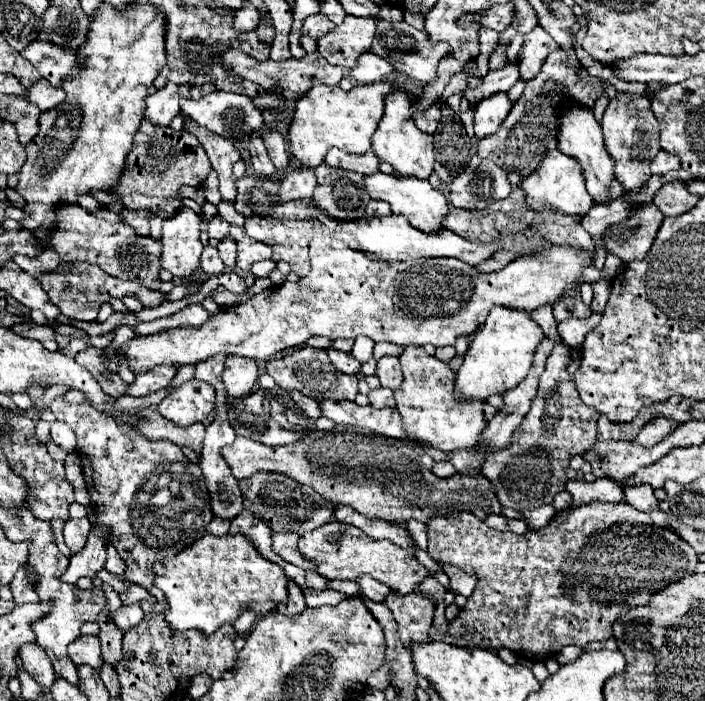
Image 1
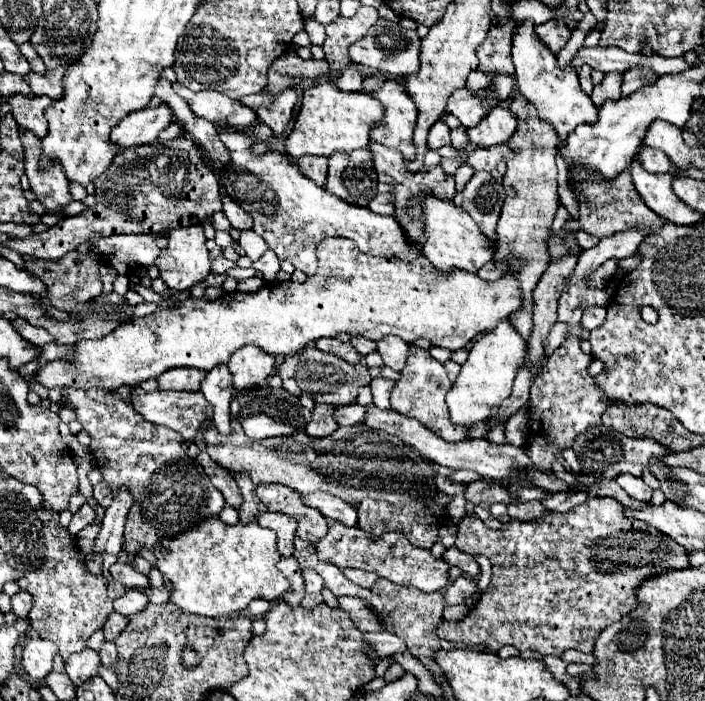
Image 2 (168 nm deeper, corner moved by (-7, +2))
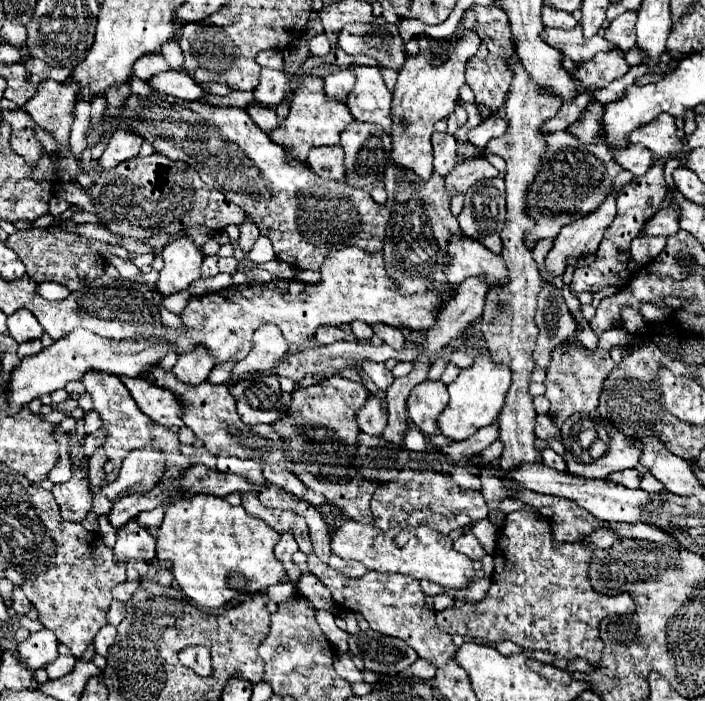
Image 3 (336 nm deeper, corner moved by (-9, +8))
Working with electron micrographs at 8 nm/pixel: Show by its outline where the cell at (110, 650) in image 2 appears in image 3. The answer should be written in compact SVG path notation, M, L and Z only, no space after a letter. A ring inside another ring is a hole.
M104 626L98 634L96 634L96 638L94 638L94 648L96 648L96 654L100 654L100 656L104 656L106 652L108 652L108 648L112 646L112 642L114 642L114 638L116 638L116 628L114 626Z

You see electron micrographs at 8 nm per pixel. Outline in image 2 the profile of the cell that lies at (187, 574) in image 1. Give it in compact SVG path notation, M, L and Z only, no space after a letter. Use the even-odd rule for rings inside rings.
M208 518L194 530L166 540L168 552L156 552L156 568L162 572L164 582L172 588L170 602L182 612L228 618L244 610L252 600L262 598L268 602L280 600L290 584L276 568L280 554L276 552L276 534L262 528L258 522L228 526L220 518Z

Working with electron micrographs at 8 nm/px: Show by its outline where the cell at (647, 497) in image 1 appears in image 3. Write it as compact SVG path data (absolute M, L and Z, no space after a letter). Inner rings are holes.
M620 470L620 472L612 472L606 480L626 486L626 488L638 488L640 486L640 474L636 470Z

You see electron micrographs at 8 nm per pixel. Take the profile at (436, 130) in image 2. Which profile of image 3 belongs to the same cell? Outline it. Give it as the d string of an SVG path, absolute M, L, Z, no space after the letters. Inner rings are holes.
M434 134L432 136L434 146L434 170L440 176L446 176L454 164L456 164L456 140L448 134Z

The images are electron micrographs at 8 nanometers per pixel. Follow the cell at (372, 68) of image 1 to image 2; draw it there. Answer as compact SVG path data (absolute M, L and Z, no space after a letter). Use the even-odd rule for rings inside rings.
M358 64L348 66L348 68L342 72L342 76L334 82L340 90L346 90L346 92L356 90L356 66L358 66Z

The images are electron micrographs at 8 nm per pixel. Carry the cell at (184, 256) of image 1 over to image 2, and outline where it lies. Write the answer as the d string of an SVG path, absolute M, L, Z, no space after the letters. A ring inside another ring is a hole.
M186 226L178 230L168 230L168 246L160 252L156 266L160 270L160 278L168 284L172 290L190 290L194 284L202 282L210 274L210 254L204 236L204 226Z

